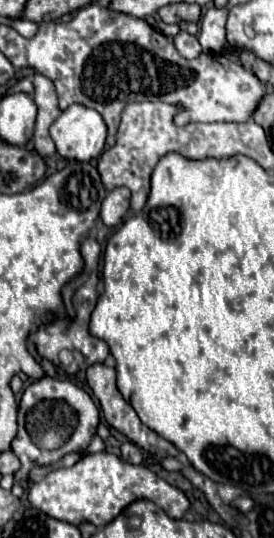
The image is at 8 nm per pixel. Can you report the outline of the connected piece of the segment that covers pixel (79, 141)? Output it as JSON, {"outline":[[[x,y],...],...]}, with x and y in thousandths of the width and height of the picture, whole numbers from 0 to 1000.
{"outline":[[[255,195],[190,229],[182,255],[241,296],[328,299],[365,292],[387,266],[387,229],[358,206],[314,195]]]}

